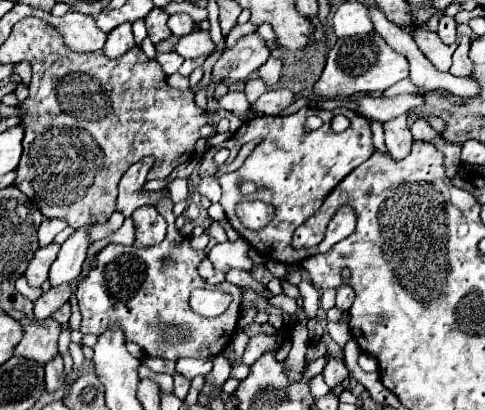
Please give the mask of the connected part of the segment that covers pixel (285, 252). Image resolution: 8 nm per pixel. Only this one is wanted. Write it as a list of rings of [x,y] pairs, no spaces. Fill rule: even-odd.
[[[302,107],[298,113],[288,115],[288,117],[254,117],[246,123],[242,123],[242,127],[228,139],[224,141],[220,147],[226,147],[230,151],[230,161],[236,159],[240,147],[244,143],[256,143],[254,151],[250,153],[250,157],[242,163],[240,169],[232,171],[232,173],[222,173],[218,177],[218,183],[222,187],[222,199],[220,205],[226,211],[226,217],[230,221],[230,225],[264,257],[264,259],[272,259],[272,261],[280,261],[286,265],[294,265],[300,263],[302,259],[310,257],[310,255],[318,255],[318,253],[326,253],[330,251],[330,247],[334,247],[338,241],[346,239],[354,227],[356,227],[356,215],[350,207],[342,207],[334,219],[330,221],[328,229],[326,229],[326,237],[322,239],[320,245],[312,247],[312,249],[292,249],[290,241],[292,241],[292,233],[298,225],[302,225],[308,217],[312,217],[320,205],[324,203],[326,195],[350,173],[354,171],[360,163],[364,163],[372,153],[374,153],[374,145],[372,145],[372,131],[370,131],[370,123],[366,117],[346,109],[346,107],[338,107],[332,111],[322,111],[322,109],[310,109],[310,107]],[[310,115],[318,115],[324,125],[316,131],[306,133],[304,131],[304,123]],[[334,115],[346,115],[350,119],[350,127],[344,133],[334,133],[330,129],[330,121]],[[240,181],[252,181],[256,183],[260,189],[252,195],[242,195],[240,193]],[[244,199],[260,199],[268,205],[274,207],[274,217],[272,221],[258,231],[246,229],[242,227],[242,223],[238,221],[234,207],[236,203],[244,201]]]

